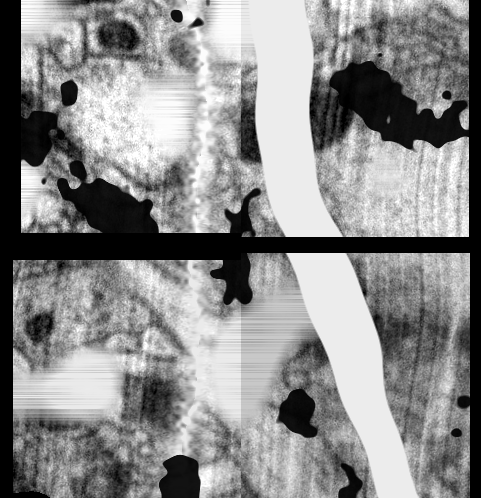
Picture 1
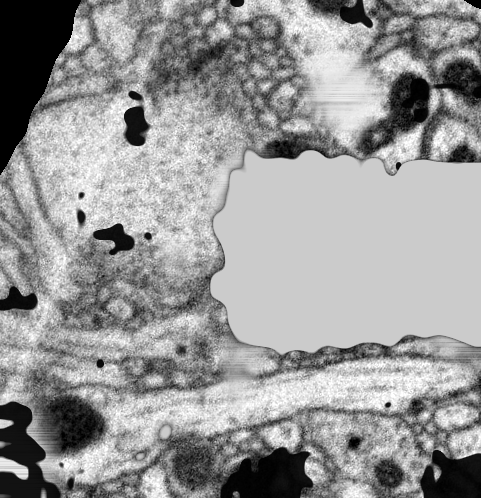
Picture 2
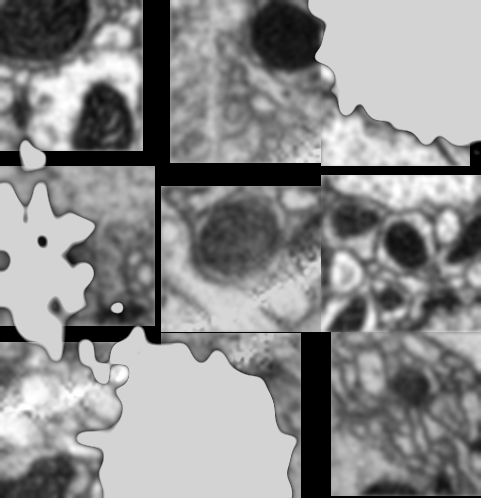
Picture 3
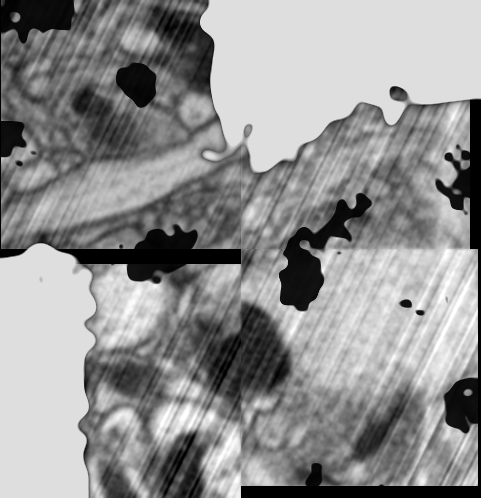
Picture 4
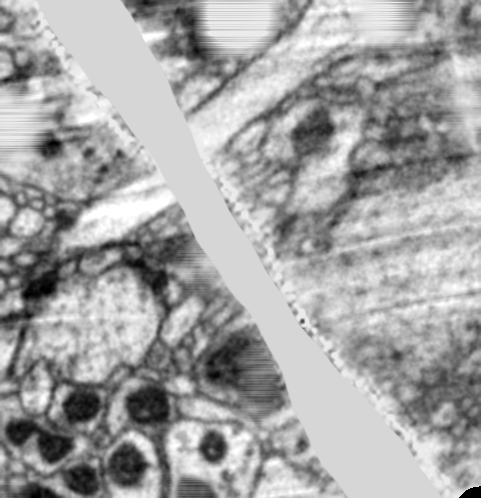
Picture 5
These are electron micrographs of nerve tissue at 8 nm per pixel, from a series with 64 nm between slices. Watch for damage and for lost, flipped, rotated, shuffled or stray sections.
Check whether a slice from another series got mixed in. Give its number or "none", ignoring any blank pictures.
none

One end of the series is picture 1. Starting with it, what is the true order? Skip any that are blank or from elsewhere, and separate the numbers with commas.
1, 5, 2, 4, 3

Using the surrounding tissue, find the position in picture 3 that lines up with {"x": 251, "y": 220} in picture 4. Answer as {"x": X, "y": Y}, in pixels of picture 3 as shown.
{"x": 379, "y": 387}

